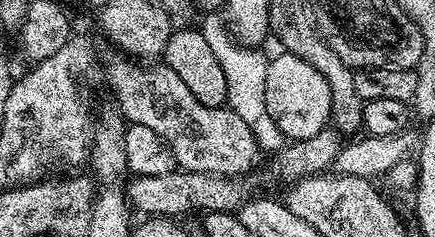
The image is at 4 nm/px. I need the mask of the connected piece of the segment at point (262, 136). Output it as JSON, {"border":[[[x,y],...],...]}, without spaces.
{"border":[[[212,31],[206,33],[207,41],[211,44],[216,60],[220,63],[220,68],[227,79],[225,104],[232,111],[236,111],[236,115],[240,115],[240,119],[244,119],[248,127],[252,127],[252,135],[258,141],[261,150],[277,151],[283,148],[288,140],[273,122],[272,117],[268,115],[268,109],[265,107],[265,69],[268,57],[258,50],[261,48],[247,47],[235,40],[229,32],[226,33],[213,33]]]}

